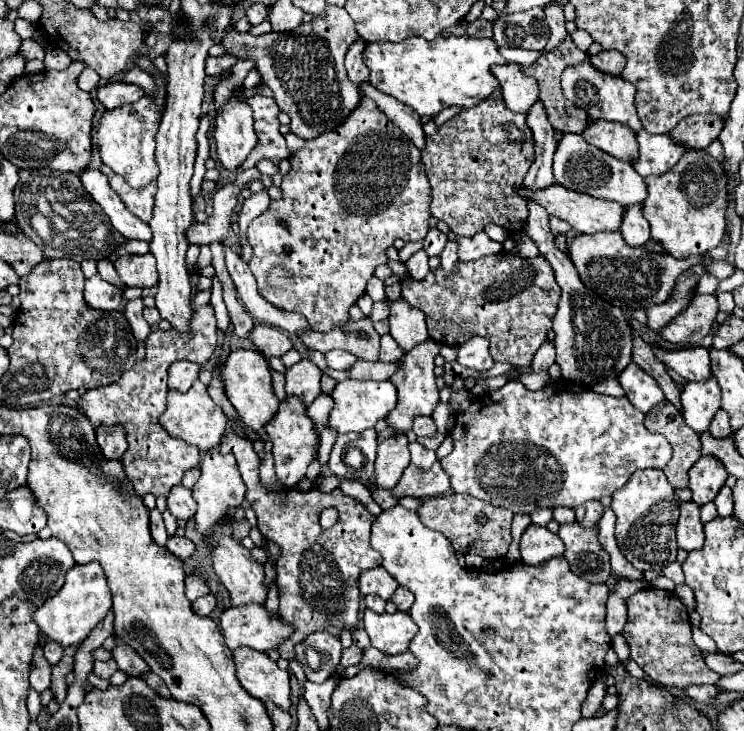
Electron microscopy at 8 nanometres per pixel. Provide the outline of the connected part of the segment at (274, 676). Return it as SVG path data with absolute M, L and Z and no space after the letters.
M253 648L233 650L233 662L239 684L261 702L273 702L279 708L289 710L289 672L281 670L267 654Z

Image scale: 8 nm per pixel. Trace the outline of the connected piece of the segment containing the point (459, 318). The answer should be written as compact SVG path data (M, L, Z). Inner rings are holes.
M483 256L473 262L457 262L457 274L445 272L439 268L437 272L429 272L423 282L413 278L403 282L403 298L421 308L427 316L427 332L433 340L447 346L459 346L473 336L483 336L491 342L491 356L495 362L509 362L515 366L531 366L531 360L537 348L547 340L547 330L551 328L551 320L557 312L559 302L559 286L555 282L553 270L545 256L537 258L519 258L519 256Z

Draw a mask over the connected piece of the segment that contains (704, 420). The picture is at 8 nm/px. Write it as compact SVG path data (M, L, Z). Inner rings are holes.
M715 378L701 384L685 384L681 392L681 414L689 428L703 434L709 430L709 424L715 412L721 408L721 390Z

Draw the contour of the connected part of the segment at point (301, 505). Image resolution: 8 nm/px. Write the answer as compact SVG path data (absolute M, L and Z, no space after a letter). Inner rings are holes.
M227 434L221 440L221 452L233 452L239 464L241 478L247 486L247 500L251 502L253 510L257 512L257 526L261 534L265 536L267 542L275 542L281 548L279 558L275 560L275 570L277 570L277 588L279 588L279 614L285 614L285 620L289 620L295 628L293 636L287 640L287 644L281 644L279 654L285 660L293 660L293 648L305 640L305 636L317 632L317 630L329 630L333 634L339 634L343 626L355 626L357 624L357 612L359 612L359 588L357 588L357 576L365 568L375 568L381 564L381 554L371 548L369 544L369 534L371 534L371 524L375 516L369 514L369 510L355 498L345 496L339 488L333 492L321 492L319 488L311 488L307 492L301 490L269 490L263 488L259 482L259 464L261 458L253 450L253 444L247 440L241 440L239 436ZM325 508L335 508L339 512L339 518L333 528L323 530L319 524L319 516Z

